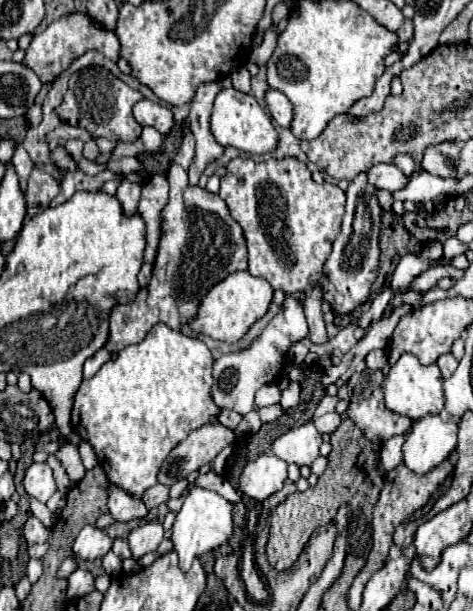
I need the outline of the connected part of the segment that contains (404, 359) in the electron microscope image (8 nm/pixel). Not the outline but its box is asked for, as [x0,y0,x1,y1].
[384,354,444,420]

